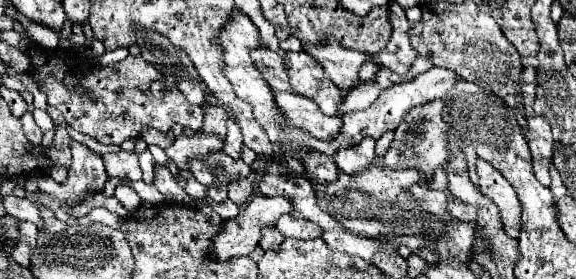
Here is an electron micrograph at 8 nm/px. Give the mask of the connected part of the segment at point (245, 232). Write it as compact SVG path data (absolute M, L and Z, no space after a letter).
M255 196L245 208L241 208L241 212L231 218L225 220L221 224L221 230L217 232L211 252L207 252L207 260L231 260L235 256L249 256L253 252L253 248L257 246L259 238L261 238L261 228L265 226L275 226L277 218L281 214L289 214L291 212L291 204L285 198L265 198L265 196Z

